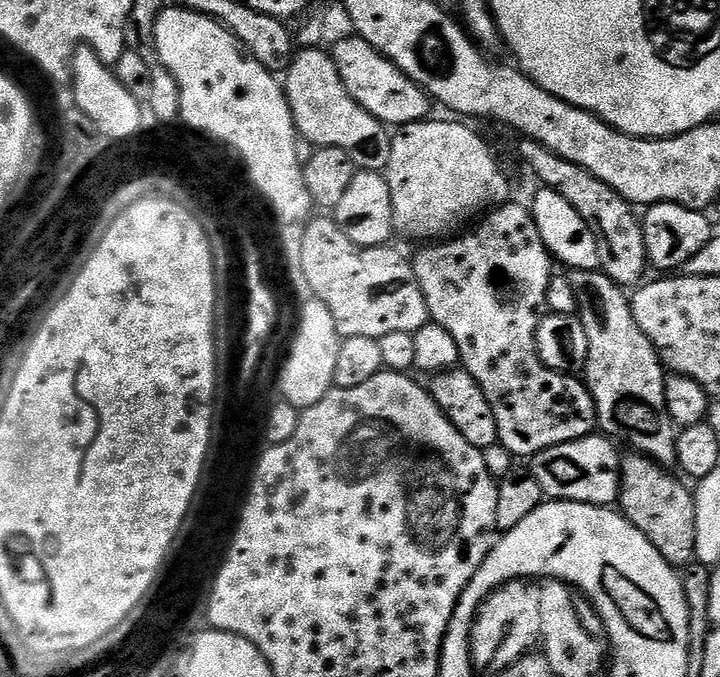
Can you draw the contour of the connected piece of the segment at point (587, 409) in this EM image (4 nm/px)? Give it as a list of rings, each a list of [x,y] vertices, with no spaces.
[[[509,202],[491,209],[476,226],[477,228],[473,232],[465,231],[463,234],[453,235],[443,242],[432,242],[421,247],[424,249],[417,256],[413,255],[411,261],[414,274],[418,278],[418,286],[422,286],[422,294],[426,298],[431,323],[442,326],[442,330],[446,330],[446,334],[450,334],[450,338],[454,338],[454,342],[458,342],[458,354],[463,371],[469,372],[474,378],[474,382],[478,382],[478,386],[482,386],[482,394],[486,394],[486,402],[490,402],[490,410],[494,410],[497,441],[502,446],[506,446],[506,450],[510,450],[513,457],[531,458],[537,456],[542,450],[550,450],[550,446],[562,446],[562,442],[574,442],[583,436],[593,435],[594,429],[597,427],[597,414],[595,400],[592,393],[589,392],[587,384],[583,379],[567,376],[547,368],[536,349],[538,326],[547,305],[547,290],[554,277],[554,271],[552,271],[554,260],[547,246],[542,242],[542,234],[538,234],[538,226],[534,222],[531,211],[525,205],[523,208],[520,204]]]

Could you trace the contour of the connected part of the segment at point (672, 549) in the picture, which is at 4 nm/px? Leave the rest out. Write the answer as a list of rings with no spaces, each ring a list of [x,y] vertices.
[[[629,455],[620,461],[622,491],[618,497],[619,511],[644,535],[644,539],[652,543],[653,548],[659,550],[663,563],[676,570],[683,569],[696,560],[696,497],[693,489],[687,488],[679,475],[671,476],[672,472],[667,467],[651,457]]]

